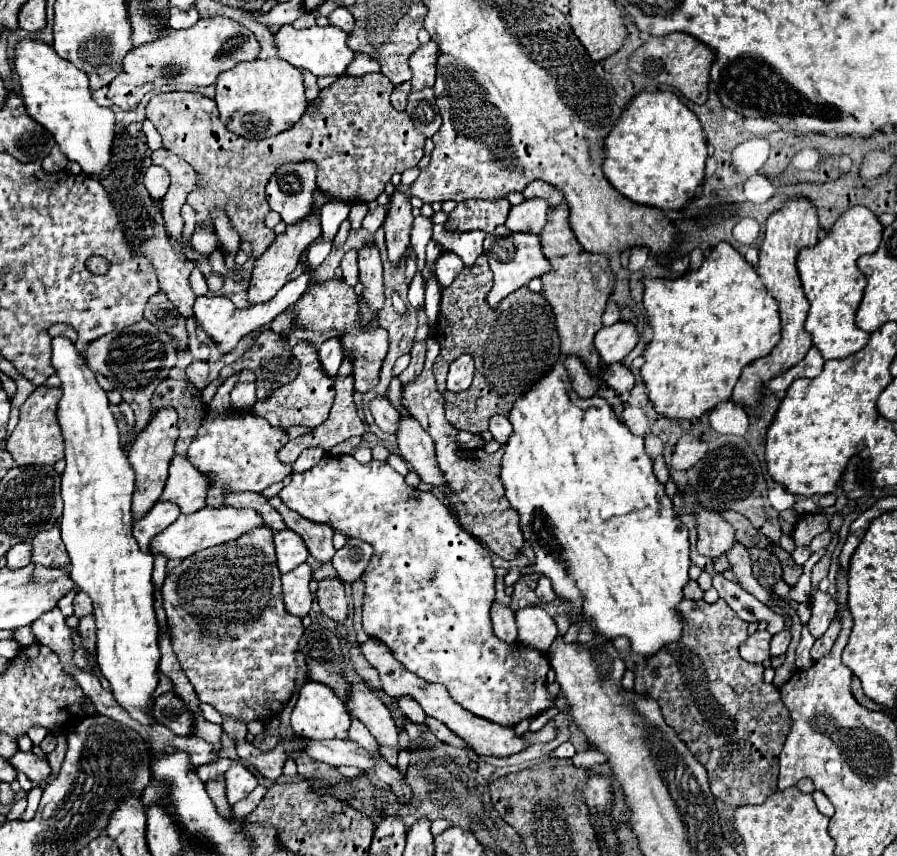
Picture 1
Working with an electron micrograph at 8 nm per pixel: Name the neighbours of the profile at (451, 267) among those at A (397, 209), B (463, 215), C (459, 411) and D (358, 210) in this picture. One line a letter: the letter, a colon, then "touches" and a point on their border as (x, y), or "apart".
A: apart
B: apart
C: touches (454, 279)
D: apart

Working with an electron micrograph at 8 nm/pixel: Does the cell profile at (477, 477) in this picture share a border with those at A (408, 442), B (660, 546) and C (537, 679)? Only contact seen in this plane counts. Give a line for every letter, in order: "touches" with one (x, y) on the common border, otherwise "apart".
A: touches (435, 452)
B: touches (507, 498)
C: touches (465, 528)

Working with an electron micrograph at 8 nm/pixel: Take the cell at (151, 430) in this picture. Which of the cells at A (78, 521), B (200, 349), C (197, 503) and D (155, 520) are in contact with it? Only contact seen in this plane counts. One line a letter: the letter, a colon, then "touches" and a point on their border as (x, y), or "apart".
A: touches (134, 483)
B: apart
C: touches (167, 476)
D: touches (148, 510)

